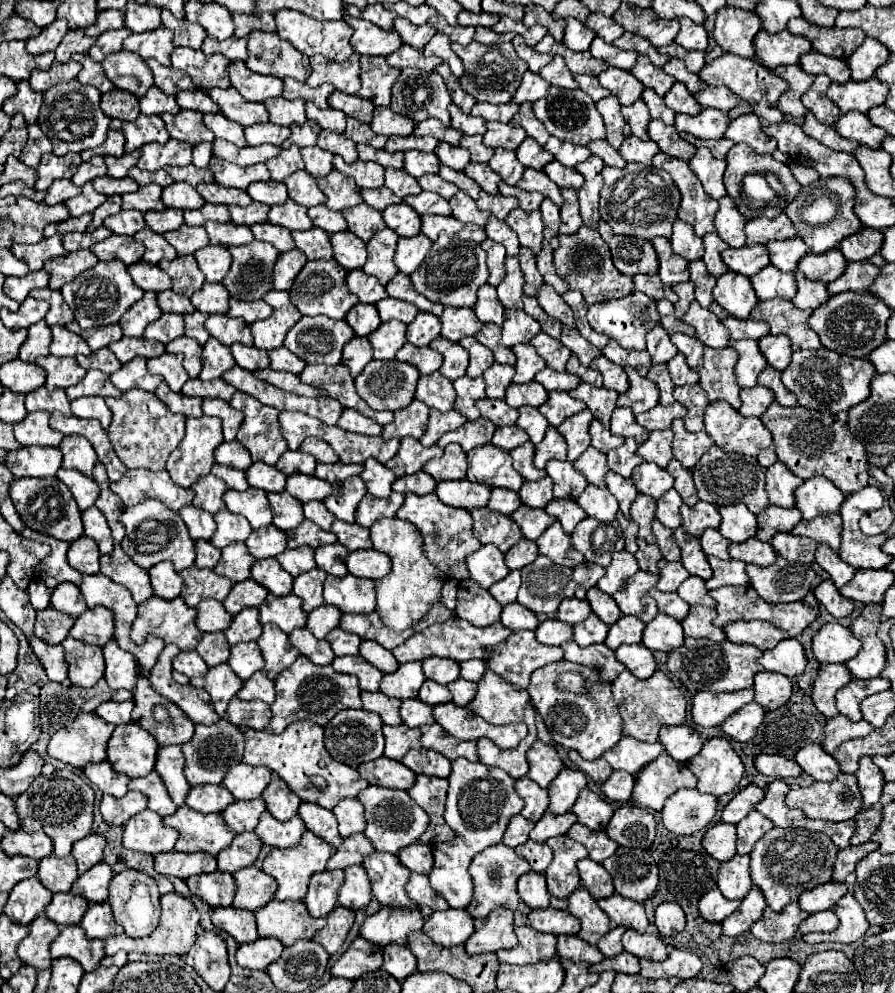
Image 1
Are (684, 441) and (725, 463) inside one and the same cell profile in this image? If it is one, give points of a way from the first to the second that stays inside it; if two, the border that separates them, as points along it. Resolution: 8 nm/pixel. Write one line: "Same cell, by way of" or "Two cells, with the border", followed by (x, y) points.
Two cells, with the border (691, 471), (701, 459), (701, 456), (714, 445)

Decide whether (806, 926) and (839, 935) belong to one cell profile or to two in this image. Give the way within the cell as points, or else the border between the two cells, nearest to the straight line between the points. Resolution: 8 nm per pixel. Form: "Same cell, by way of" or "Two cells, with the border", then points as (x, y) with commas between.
Two cells, with the border (800, 935), (831, 933), (833, 930), (836, 930), (839, 925), (839, 919), (833, 909)

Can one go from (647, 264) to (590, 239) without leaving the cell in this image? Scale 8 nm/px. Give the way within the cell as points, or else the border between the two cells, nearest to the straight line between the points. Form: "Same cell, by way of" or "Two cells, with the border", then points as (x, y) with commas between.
Two cells, with the border (597, 229), (610, 248), (615, 268), (621, 274), (636, 278)

